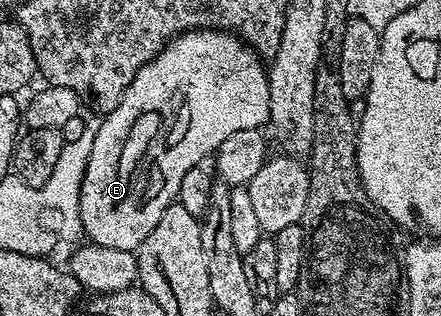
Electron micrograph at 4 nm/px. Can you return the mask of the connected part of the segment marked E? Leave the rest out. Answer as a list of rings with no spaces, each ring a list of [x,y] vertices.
[[[189,29],[188,32],[173,37],[159,55],[150,63],[146,63],[146,67],[142,67],[142,71],[138,71],[138,75],[130,83],[122,103],[118,103],[118,107],[114,107],[114,111],[110,111],[101,120],[104,121],[101,125],[95,126],[94,147],[90,151],[90,159],[86,163],[84,178],[80,181],[80,222],[84,225],[87,240],[91,244],[102,247],[118,247],[133,251],[139,249],[146,239],[146,235],[150,235],[150,231],[154,231],[154,227],[158,227],[158,219],[162,219],[162,215],[166,215],[166,207],[170,207],[179,198],[182,179],[185,178],[186,173],[191,168],[203,166],[206,161],[204,157],[211,158],[220,145],[226,143],[226,139],[230,139],[230,135],[235,135],[238,131],[250,131],[251,129],[260,129],[264,125],[267,126],[270,121],[269,111],[268,69],[260,54],[251,48],[247,41],[241,39],[237,34],[223,29]]]

